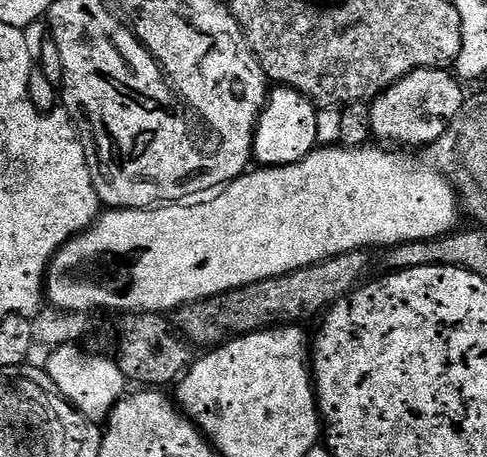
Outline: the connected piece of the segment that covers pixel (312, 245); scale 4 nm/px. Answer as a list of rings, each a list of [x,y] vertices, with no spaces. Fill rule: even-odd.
[[[346,147],[323,148],[316,148],[315,152],[292,165],[259,167],[256,168],[256,173],[248,171],[242,177],[231,182],[230,185],[218,190],[210,199],[203,199],[198,203],[168,203],[150,209],[111,209],[104,212],[86,233],[80,233],[72,241],[68,241],[59,250],[57,256],[52,259],[45,282],[46,300],[54,308],[65,312],[91,313],[92,311],[103,311],[101,309],[120,309],[123,315],[133,313],[167,315],[170,314],[170,309],[178,311],[185,305],[195,304],[196,301],[205,301],[212,297],[219,297],[223,293],[232,293],[234,289],[240,289],[265,279],[280,277],[286,273],[297,271],[301,267],[316,265],[358,249],[364,251],[381,249],[380,251],[383,251],[392,245],[404,245],[410,241],[432,241],[438,237],[445,237],[448,233],[456,232],[457,226],[460,224],[460,222],[458,223],[459,215],[461,216],[460,199],[456,194],[455,186],[439,169],[430,164],[427,164],[428,166],[422,165],[417,158],[410,157],[407,154],[410,152],[392,151],[387,147],[379,147],[383,149],[371,149],[372,147],[360,147],[358,149]]]

